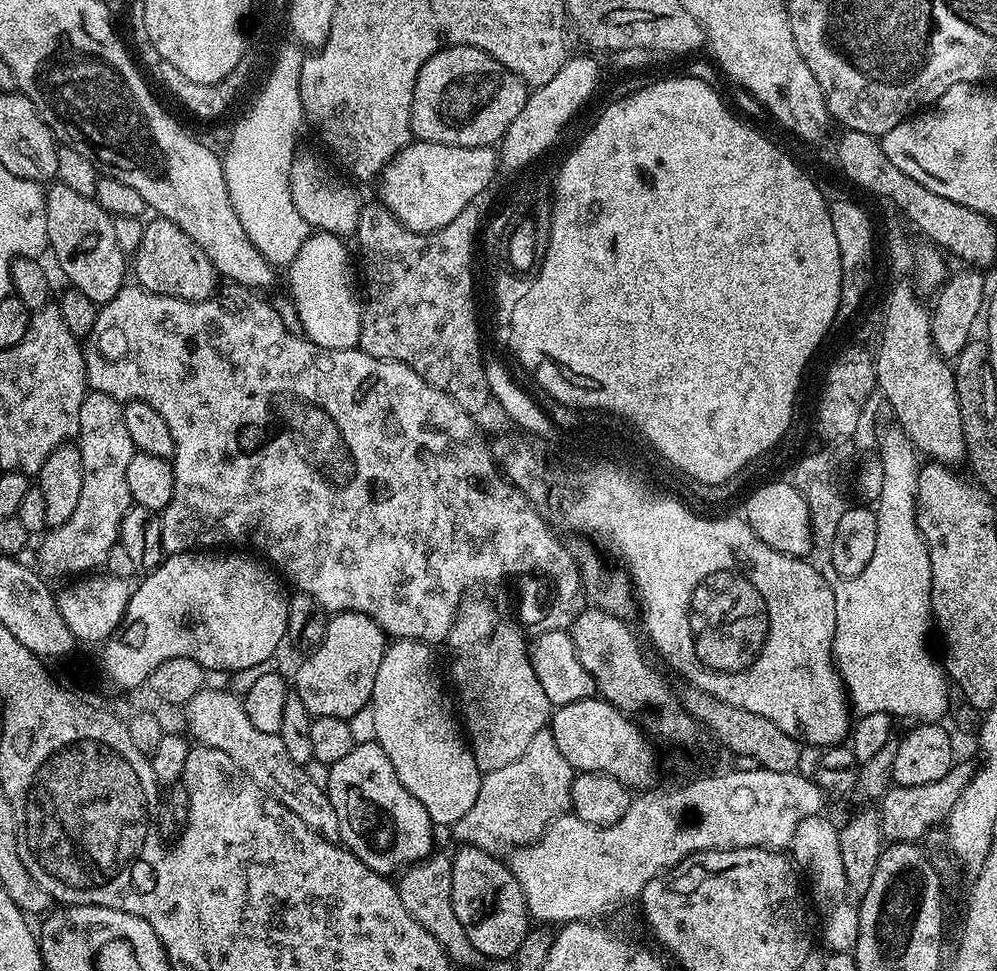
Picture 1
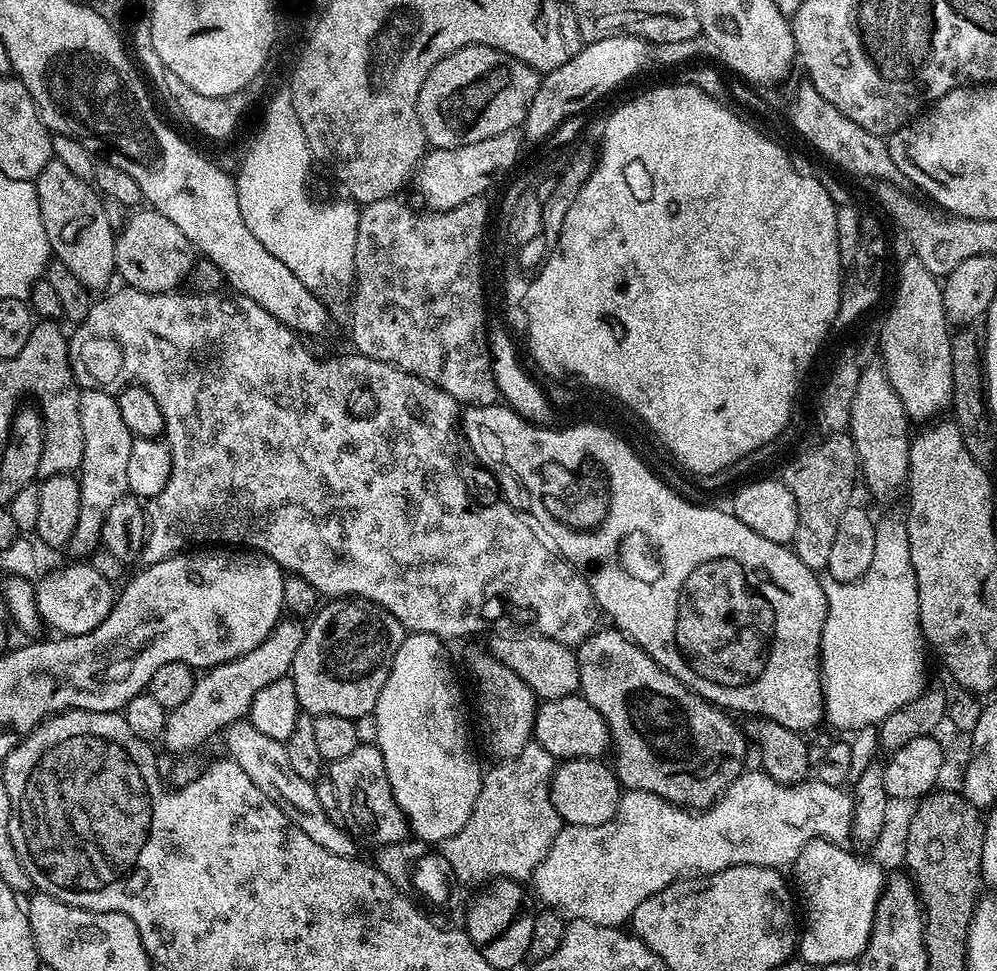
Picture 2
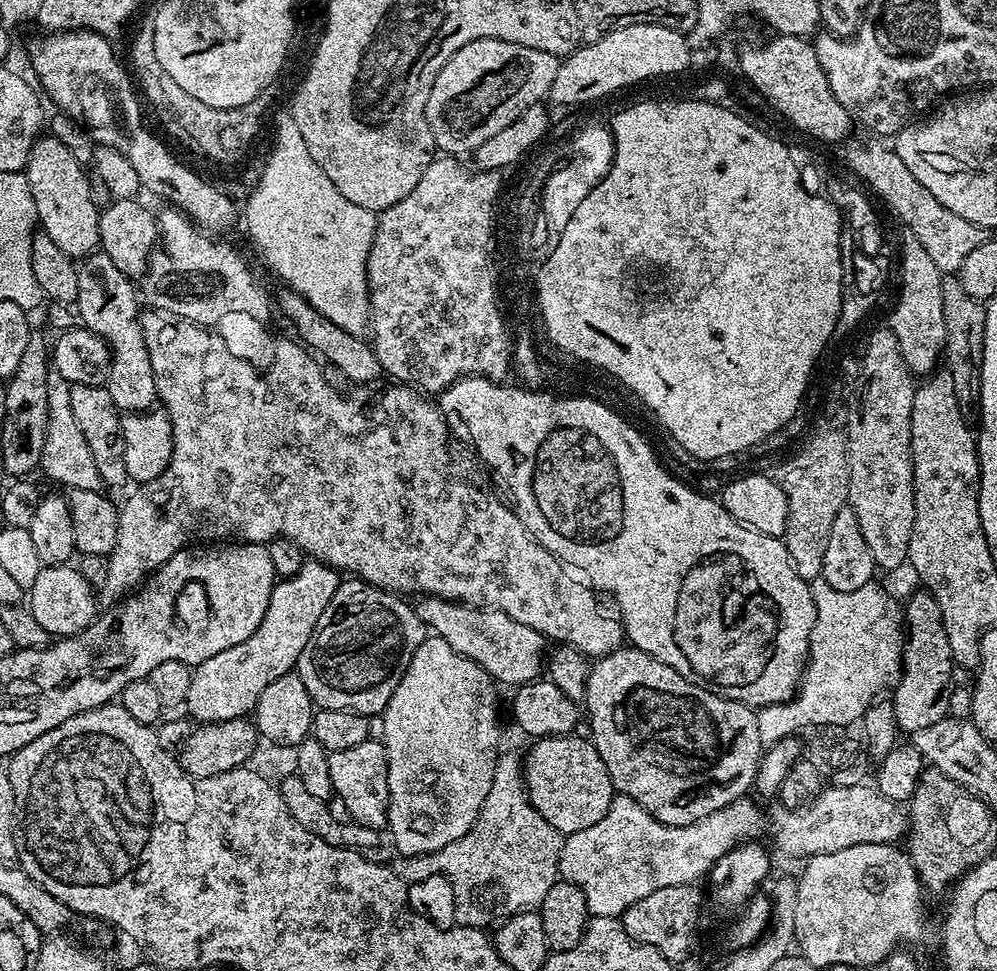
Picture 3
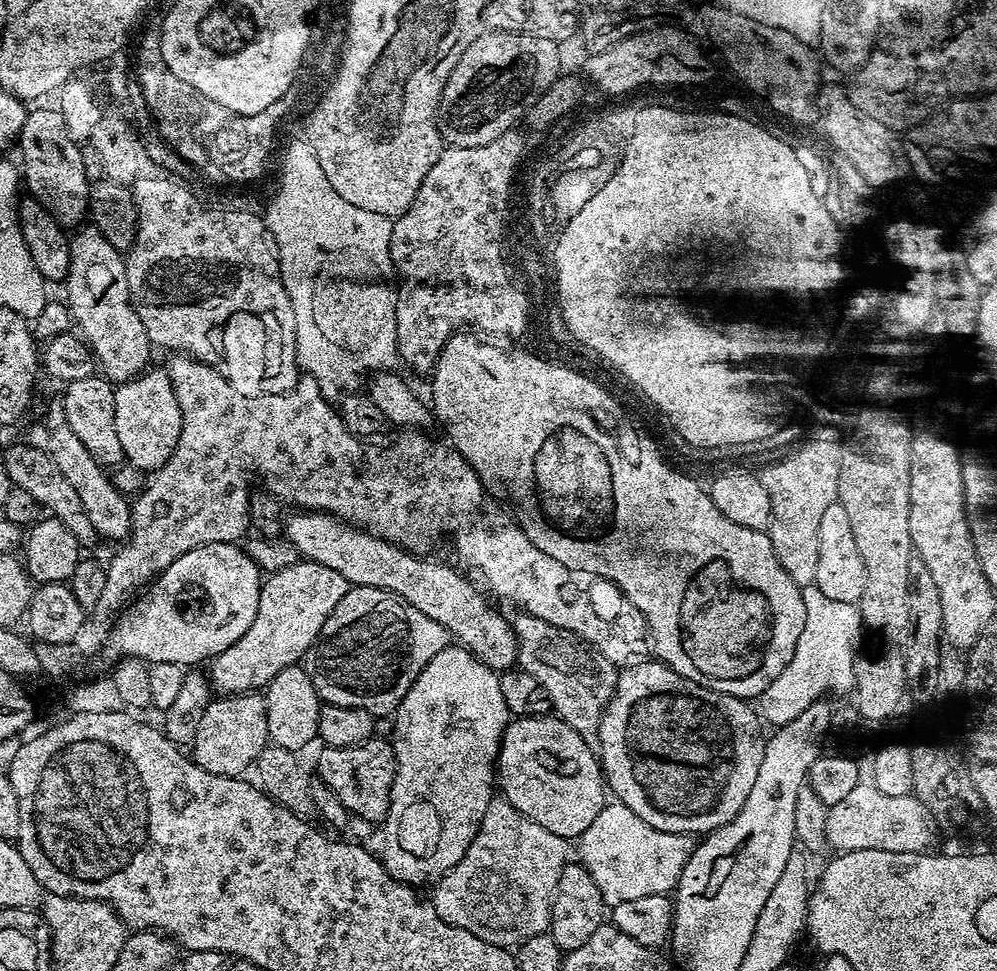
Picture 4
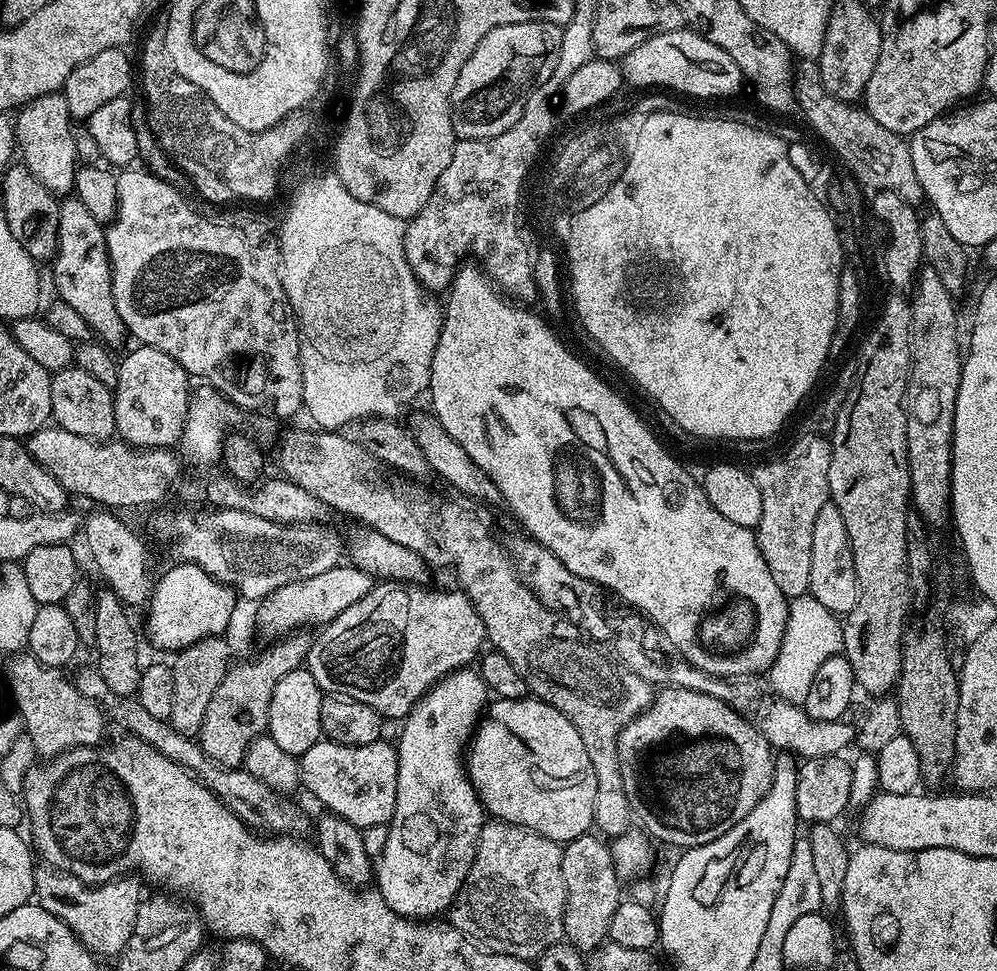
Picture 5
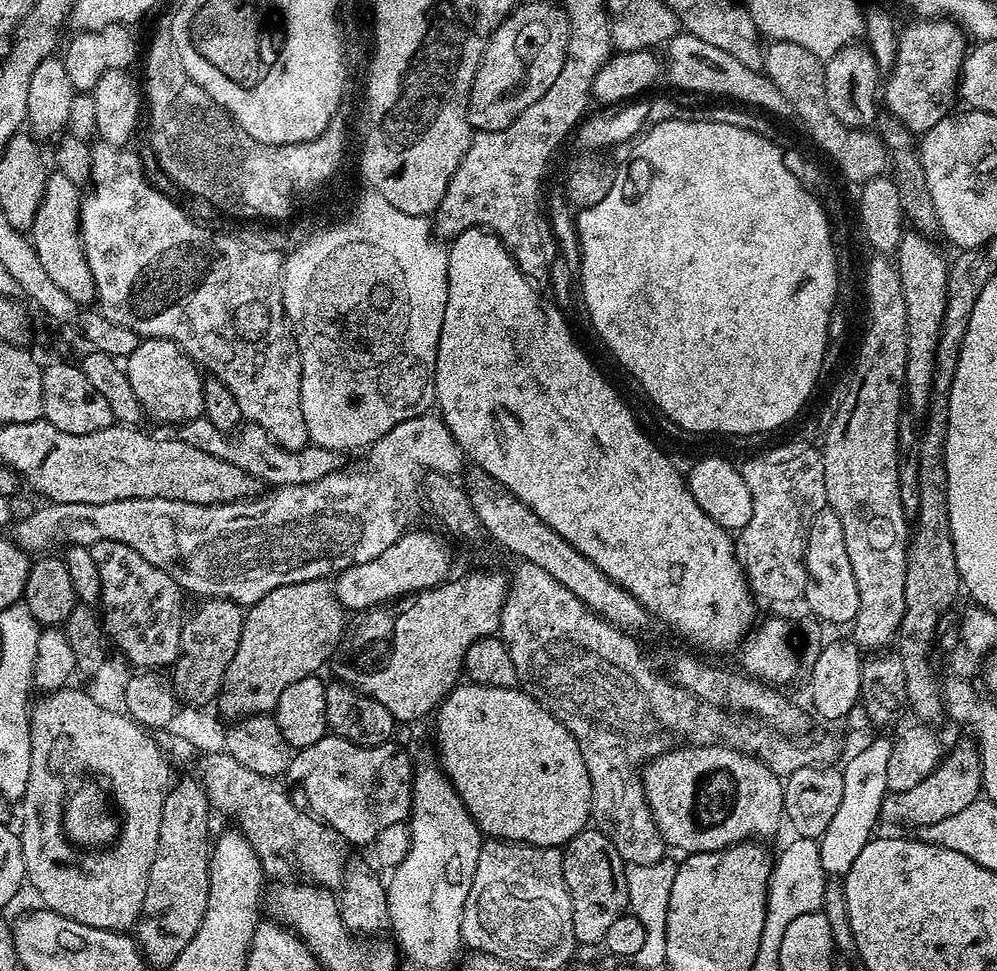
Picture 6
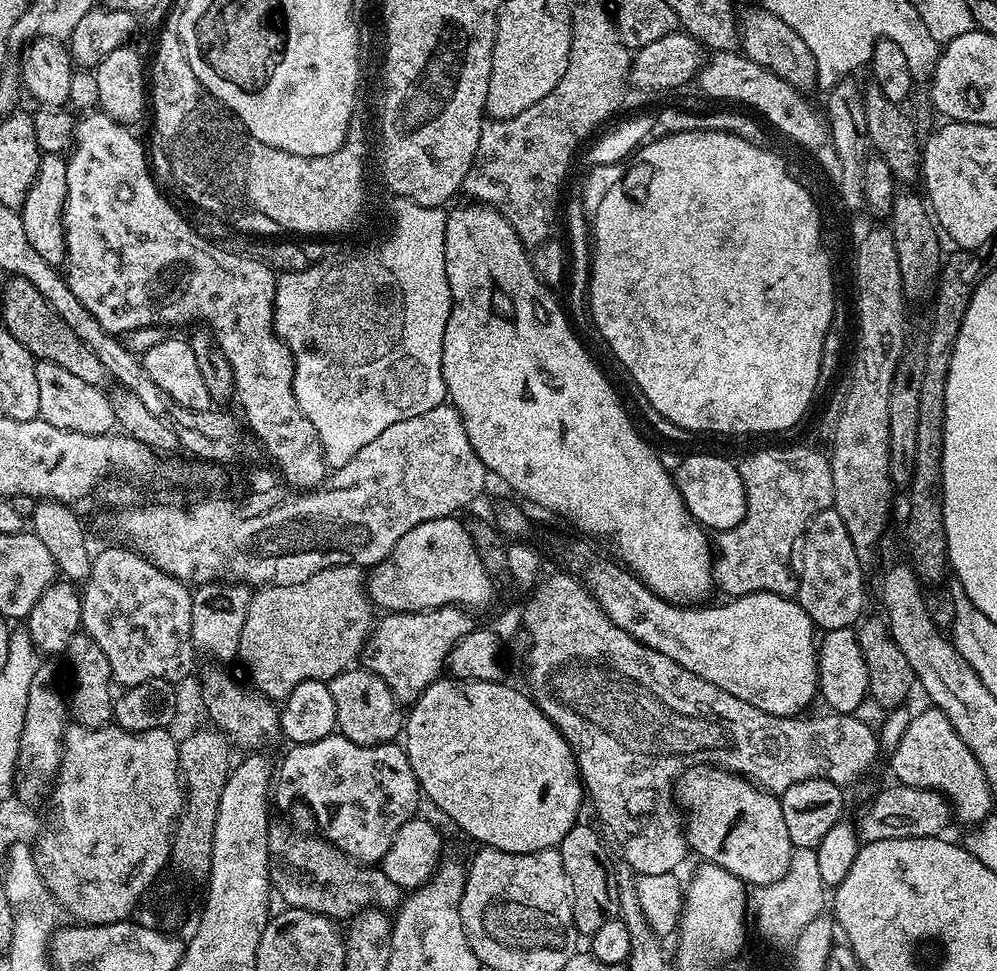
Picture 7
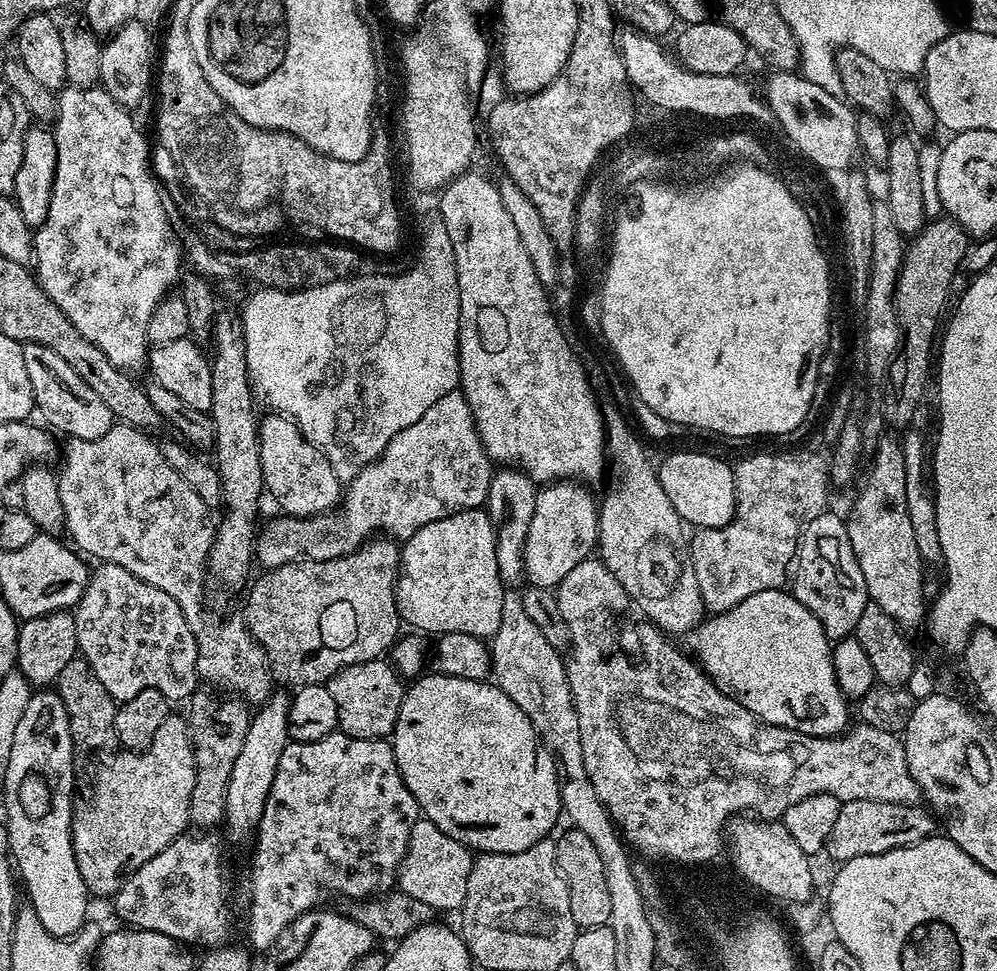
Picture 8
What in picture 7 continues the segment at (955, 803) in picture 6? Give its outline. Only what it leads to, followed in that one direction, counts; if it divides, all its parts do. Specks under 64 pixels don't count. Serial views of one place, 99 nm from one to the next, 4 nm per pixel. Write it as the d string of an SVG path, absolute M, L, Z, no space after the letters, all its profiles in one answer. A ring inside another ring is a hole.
M899 782L893 785L893 788L882 789L861 814L860 824L858 823L859 839L864 842L878 842L890 838L940 836L948 819L954 816L946 797L929 788L908 788Z

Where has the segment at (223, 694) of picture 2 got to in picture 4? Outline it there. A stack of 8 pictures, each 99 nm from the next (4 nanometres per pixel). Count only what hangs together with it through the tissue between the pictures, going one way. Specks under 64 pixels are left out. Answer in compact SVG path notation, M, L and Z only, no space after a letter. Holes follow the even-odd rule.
M303 558L297 559L295 564L279 568L271 573L261 583L260 597L258 598L258 614L254 614L254 622L250 622L250 630L234 642L222 654L218 654L211 661L210 684L217 693L231 694L237 696L243 692L255 692L267 688L268 684L278 674L278 670L286 670L286 666L300 664L304 655L310 650L312 643L316 641L316 636L322 630L326 618L342 602L342 598L349 590L349 583L338 570L330 570L330 566L322 566L313 560Z

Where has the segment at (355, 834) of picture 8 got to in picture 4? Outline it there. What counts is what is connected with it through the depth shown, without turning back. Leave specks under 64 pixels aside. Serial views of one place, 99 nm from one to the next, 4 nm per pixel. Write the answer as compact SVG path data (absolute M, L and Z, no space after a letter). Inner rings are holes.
M373 738L358 746L325 747L323 751L320 756L319 779L330 786L338 798L342 798L342 806L346 806L351 815L373 822L383 821L388 814L392 783L396 777L396 755L391 743L384 738Z

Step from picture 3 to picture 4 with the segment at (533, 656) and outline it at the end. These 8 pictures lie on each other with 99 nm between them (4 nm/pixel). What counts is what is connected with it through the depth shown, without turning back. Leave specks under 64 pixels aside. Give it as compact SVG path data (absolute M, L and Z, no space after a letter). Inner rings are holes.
M296 510L291 514L292 517L289 515L283 521L283 535L303 559L330 566L330 570L338 570L338 574L342 574L349 585L381 588L399 596L414 606L414 610L422 610L426 618L434 618L434 622L446 629L459 647L477 656L497 674L511 669L517 663L516 635L509 617L491 608L484 601L485 593L480 593L464 577L467 575L451 563L439 564L436 560L428 560L432 558L427 555L408 552L397 544L386 542L345 520L331 516L329 512Z

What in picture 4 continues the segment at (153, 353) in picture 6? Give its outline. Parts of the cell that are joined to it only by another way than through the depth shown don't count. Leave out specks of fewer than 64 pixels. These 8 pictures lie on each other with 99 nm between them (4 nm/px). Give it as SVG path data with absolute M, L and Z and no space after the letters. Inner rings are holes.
M155 366L149 367L147 370L140 373L139 376L135 376L133 380L127 380L125 384L115 385L116 393L114 394L114 430L118 430L118 438L120 439L122 450L124 451L125 461L131 467L137 468L140 472L145 474L155 474L161 466L171 458L174 454L174 450L178 446L178 438L182 434L182 410L178 410L178 398L174 394L174 386L170 382L167 371L163 367L155 368Z

